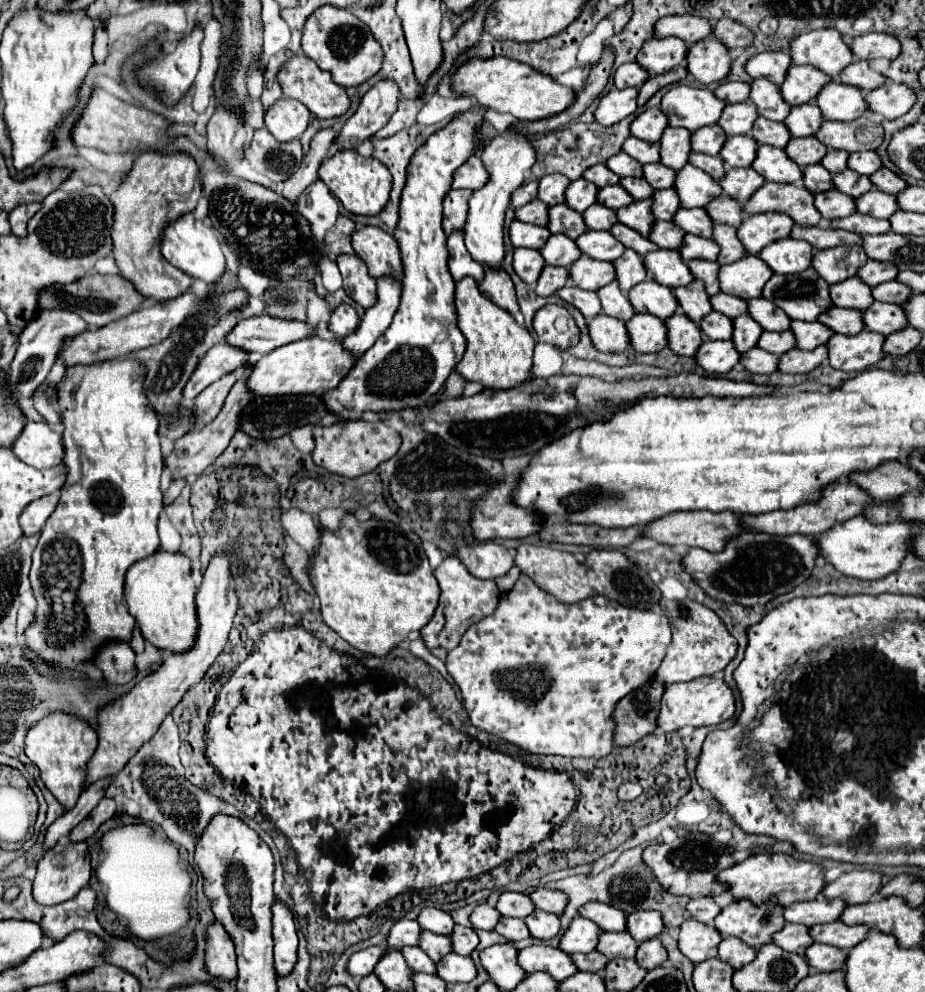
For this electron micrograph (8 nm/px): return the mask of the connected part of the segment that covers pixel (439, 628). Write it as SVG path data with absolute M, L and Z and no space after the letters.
M448 557L438 569L434 569L434 577L438 579L442 595L434 617L420 633L428 649L434 649L434 647L454 649L460 643L464 631L472 623L478 623L480 619L484 619L488 613L496 609L500 591L494 581L480 581L474 575L470 575L470 571L464 567L464 563L460 563L458 557Z

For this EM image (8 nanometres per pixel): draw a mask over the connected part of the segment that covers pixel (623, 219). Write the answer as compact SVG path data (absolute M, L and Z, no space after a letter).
M644 199L644 201L634 201L628 207L622 207L616 211L620 223L628 225L630 229L638 231L640 235L648 237L652 231L652 223L656 223L652 219L652 201Z

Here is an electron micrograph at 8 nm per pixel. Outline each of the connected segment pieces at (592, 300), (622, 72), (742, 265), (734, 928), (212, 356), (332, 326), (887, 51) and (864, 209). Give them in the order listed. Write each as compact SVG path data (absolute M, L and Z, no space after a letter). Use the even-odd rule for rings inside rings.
M566 285L560 291L556 291L556 295L562 297L564 301L572 303L574 307L578 307L588 321L594 319L598 313L602 313L598 293L594 293L594 291L584 291L584 289L576 287L576 285Z
M624 63L614 71L616 89L642 87L644 79L648 79L648 71L644 71L644 67L640 67L638 63Z
M748 255L736 263L720 267L720 287L724 293L744 301L760 297L764 283L772 277L772 269L758 257Z
M740 899L722 909L722 913L714 919L714 927L722 937L740 937L750 947L762 947L770 943L772 935L786 925L782 909L784 907L772 907L772 903L754 907L748 899Z
M224 341L218 343L216 347L212 347L212 351L208 351L208 355L204 355L204 359L200 361L200 367L196 367L196 373L192 373L192 379L188 379L182 392L183 398L193 400L200 391L204 391L210 383L214 383L222 375L242 369L242 365L248 359L250 359L250 353L234 349Z
M340 305L332 311L330 321L328 321L328 329L338 339L344 339L358 327L358 321L360 321L360 317L356 315L356 311L350 305Z
M868 33L860 35L852 41L852 53L856 59L866 59L870 67L884 72L890 63L900 55L900 41L890 33Z
M870 189L866 195L856 199L856 207L864 215L872 215L876 219L890 219L900 207L894 195L888 195L880 189Z

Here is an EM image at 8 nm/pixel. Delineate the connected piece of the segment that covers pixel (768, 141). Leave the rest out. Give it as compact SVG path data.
M758 117L752 129L752 137L762 143L762 145L772 145L772 147L780 147L784 149L788 145L788 141L792 139L788 127L784 127L784 123L776 123L764 117Z

